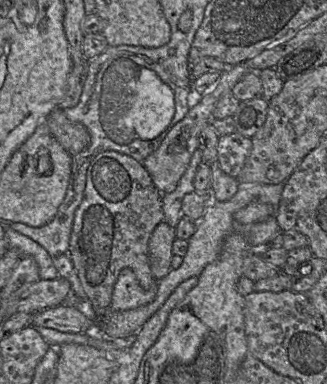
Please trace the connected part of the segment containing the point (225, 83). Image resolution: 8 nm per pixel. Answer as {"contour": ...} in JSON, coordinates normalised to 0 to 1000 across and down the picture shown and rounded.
{"contour":[[[749,167],[694,174],[636,240],[593,258],[569,302],[514,344],[489,380],[437,419],[440,438],[453,445],[468,477],[492,503],[523,503],[538,492],[593,396],[606,385],[612,344],[648,315],[648,292],[661,268],[682,247],[709,237],[716,221],[761,185]]]}

